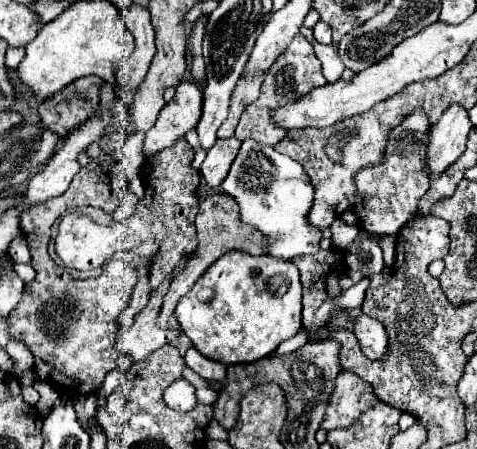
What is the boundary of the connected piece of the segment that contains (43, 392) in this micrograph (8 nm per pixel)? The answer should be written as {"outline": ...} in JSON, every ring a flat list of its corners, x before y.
{"outline":[[34,383,34,387,36,387,36,391,40,393,40,399,38,399,38,403,36,403,36,409,40,411,40,413,44,413,44,415,48,415,50,411,52,411,52,407,54,407,54,401,58,399,58,393,50,387,50,383]]}

